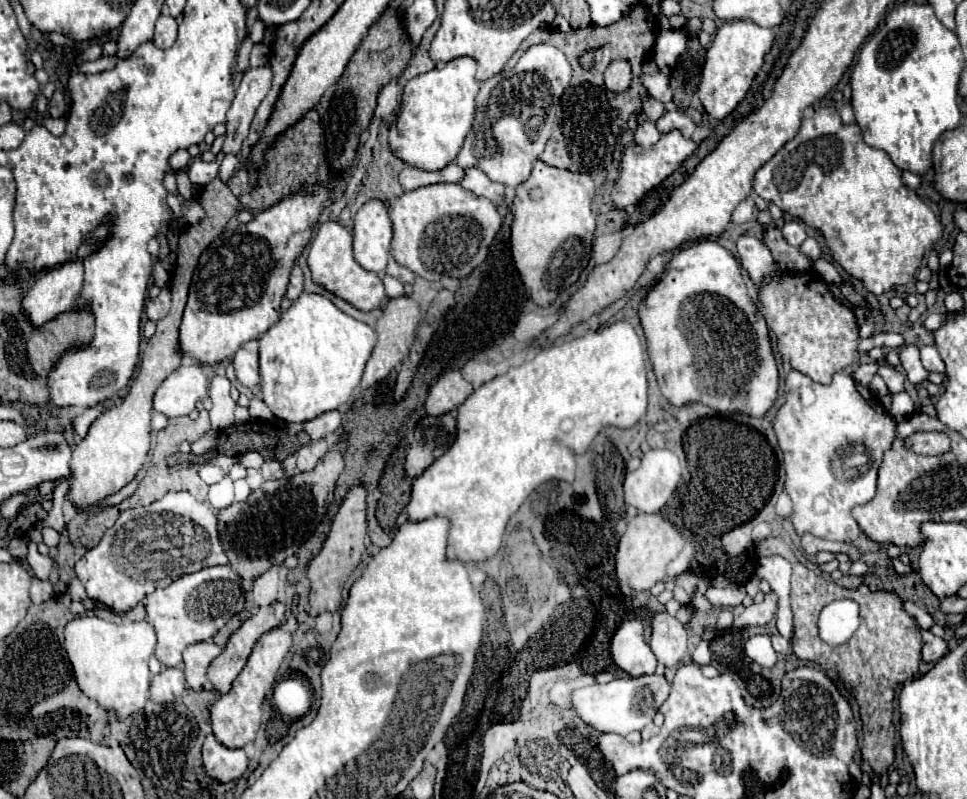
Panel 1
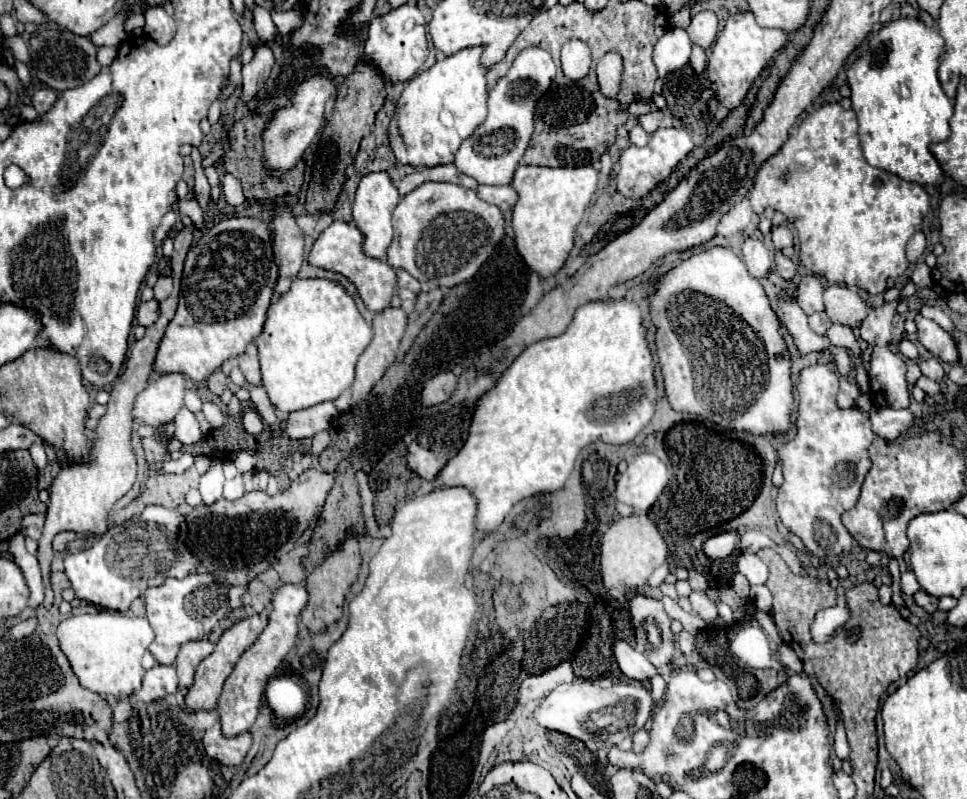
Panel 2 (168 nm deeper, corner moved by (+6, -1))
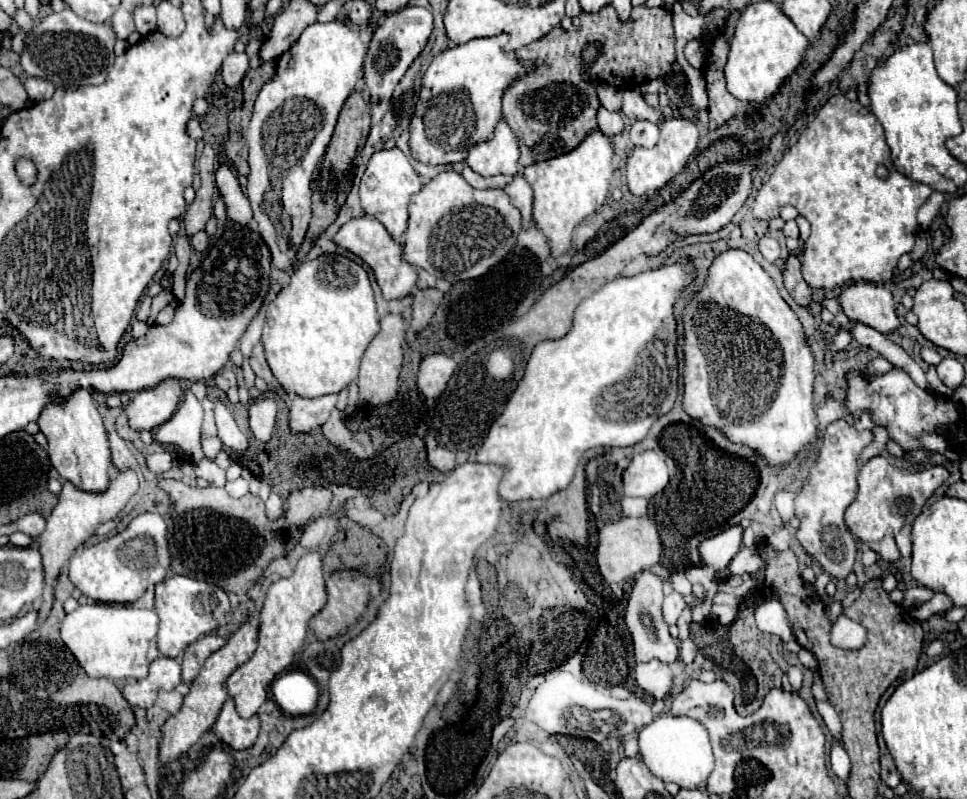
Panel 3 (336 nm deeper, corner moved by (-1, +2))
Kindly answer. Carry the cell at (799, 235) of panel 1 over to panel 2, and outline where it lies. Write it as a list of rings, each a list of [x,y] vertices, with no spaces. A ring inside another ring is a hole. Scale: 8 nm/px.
[[[773,226],[773,244],[777,250],[793,246],[793,232],[787,226]]]

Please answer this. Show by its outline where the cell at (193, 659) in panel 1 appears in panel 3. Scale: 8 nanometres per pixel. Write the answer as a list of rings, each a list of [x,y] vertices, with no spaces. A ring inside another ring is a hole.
[[[204,635],[198,641],[194,641],[192,645],[188,645],[184,651],[184,657],[182,657],[182,681],[186,685],[190,685],[196,679],[196,675],[200,673],[200,669],[204,667],[204,661],[214,651],[218,651],[224,643],[226,643],[226,639],[220,635]]]

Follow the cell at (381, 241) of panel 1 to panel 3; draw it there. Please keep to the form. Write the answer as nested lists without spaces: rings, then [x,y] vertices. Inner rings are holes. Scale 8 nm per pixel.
[[[398,147],[380,149],[370,157],[366,171],[362,175],[360,201],[362,201],[362,207],[366,209],[366,213],[374,215],[388,229],[388,233],[392,233],[392,237],[396,241],[400,241],[408,227],[408,201],[420,189],[422,189],[422,181],[418,177],[418,173],[414,171],[414,167],[410,165],[404,151]]]

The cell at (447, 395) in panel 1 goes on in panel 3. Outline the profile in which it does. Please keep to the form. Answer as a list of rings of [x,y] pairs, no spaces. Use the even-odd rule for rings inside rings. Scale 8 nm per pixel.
[[[444,353],[426,355],[420,363],[418,371],[418,389],[424,397],[440,397],[440,393],[446,389],[446,383],[450,381],[452,373],[456,369],[456,363],[452,357]]]

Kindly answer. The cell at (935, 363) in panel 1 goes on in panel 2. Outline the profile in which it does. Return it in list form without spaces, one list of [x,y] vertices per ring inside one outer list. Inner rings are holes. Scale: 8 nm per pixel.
[[[927,358],[927,360],[919,360],[919,368],[923,372],[923,376],[941,382],[945,378],[945,370],[941,366],[941,362],[937,358]]]

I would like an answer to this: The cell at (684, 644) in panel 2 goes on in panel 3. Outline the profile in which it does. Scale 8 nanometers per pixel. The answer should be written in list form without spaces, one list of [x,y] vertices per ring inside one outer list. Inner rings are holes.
[[[686,639],[686,641],[680,643],[680,657],[682,657],[682,661],[684,661],[686,665],[694,661],[696,653],[698,653],[698,649],[696,649],[696,645],[694,645],[690,639]]]

